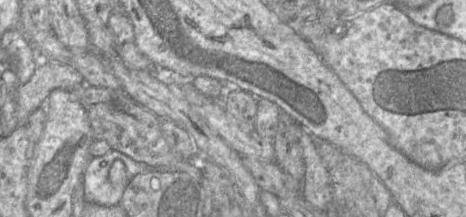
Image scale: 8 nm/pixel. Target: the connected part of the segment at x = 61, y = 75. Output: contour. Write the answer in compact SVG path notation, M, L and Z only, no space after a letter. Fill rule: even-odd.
M40 61L31 79L18 88L17 118L19 125L26 125L32 112L45 107L53 90L71 90L83 84L86 84L83 76L70 65Z

